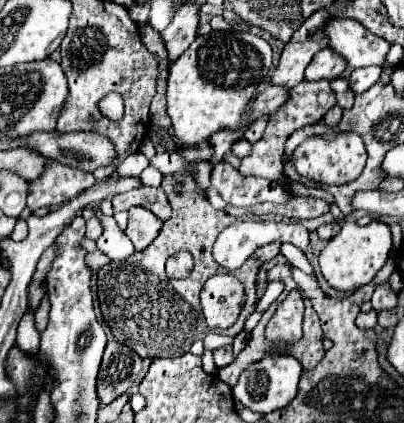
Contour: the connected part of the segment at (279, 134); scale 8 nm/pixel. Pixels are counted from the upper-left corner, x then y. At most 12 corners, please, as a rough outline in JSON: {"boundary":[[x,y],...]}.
{"boundary":[[303,80],[241,160],[243,176],[289,180],[287,138],[335,106],[329,80]]}

